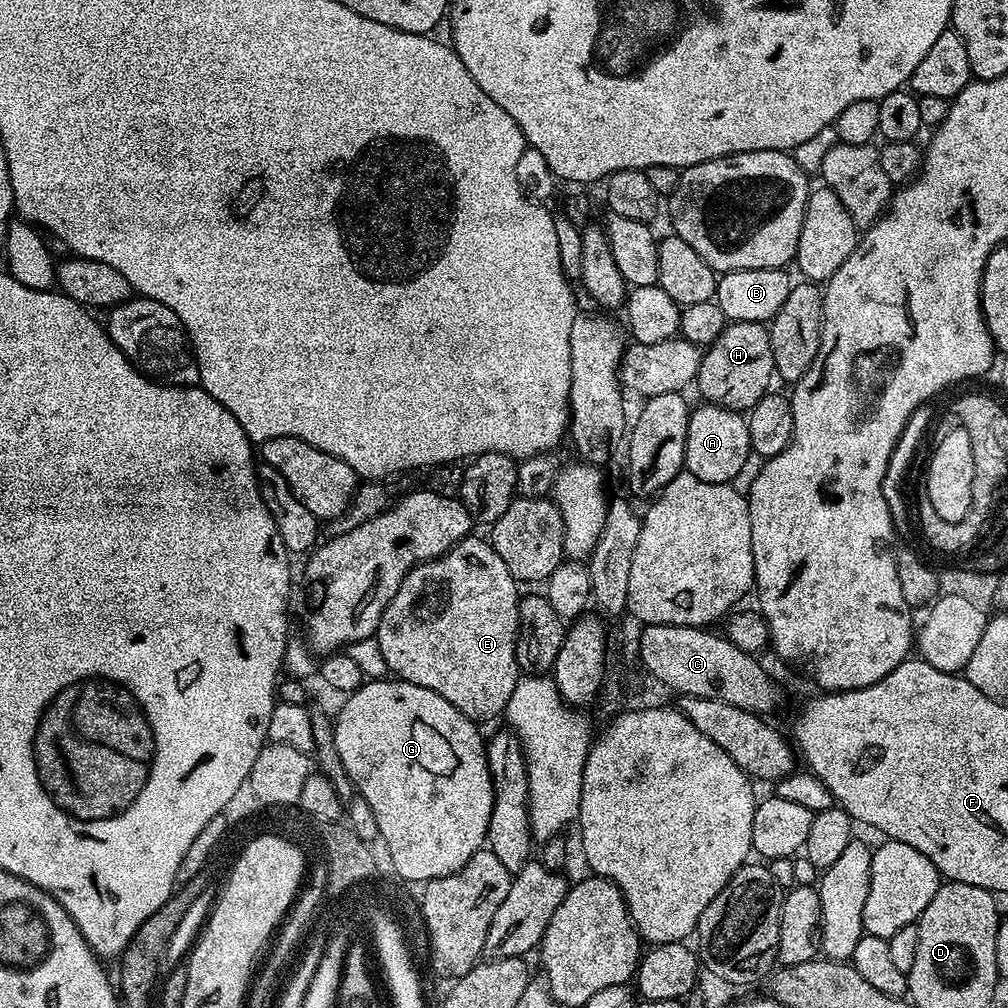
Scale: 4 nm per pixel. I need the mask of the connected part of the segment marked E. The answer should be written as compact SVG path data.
M476 534L465 536L449 552L438 558L427 560L425 564L415 564L406 574L406 578L402 578L398 586L398 594L390 598L376 627L376 641L378 646L382 646L382 655L386 658L389 673L397 680L405 680L414 686L426 686L426 690L434 690L434 694L442 694L442 698L446 698L450 706L458 706L462 714L466 714L474 721L483 722L483 720L492 720L495 716L503 717L504 708L510 702L510 694L514 694L514 686L520 681L522 675L519 666L516 665L516 632L520 628L518 606L521 598L521 593L516 592L516 588L518 588L518 582L512 577L510 570L506 570L506 562L498 558L498 554L492 549L487 539L479 540Z

